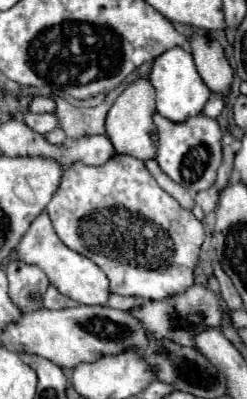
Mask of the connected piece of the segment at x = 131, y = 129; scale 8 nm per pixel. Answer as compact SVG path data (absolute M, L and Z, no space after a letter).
M146 78L130 84L114 102L106 116L106 136L118 154L126 154L138 160L154 160L156 158L156 126L154 126L154 88Z

